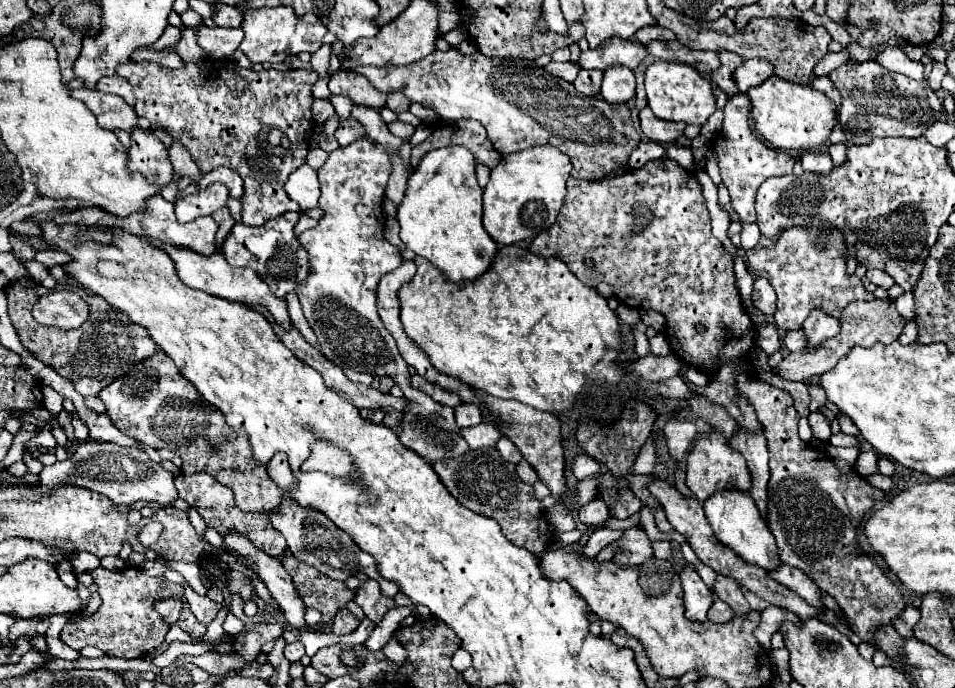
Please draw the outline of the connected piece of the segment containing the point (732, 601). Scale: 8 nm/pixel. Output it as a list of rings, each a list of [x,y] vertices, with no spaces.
[[[717,575],[715,579],[715,585],[713,585],[713,593],[725,601],[737,615],[745,615],[747,611],[751,611],[749,603],[745,601],[743,597],[743,591],[739,587],[739,583],[731,577],[725,577],[725,575]]]

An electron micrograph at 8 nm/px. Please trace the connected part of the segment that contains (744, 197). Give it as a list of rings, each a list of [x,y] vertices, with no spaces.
[[[743,93],[733,95],[725,105],[723,127],[715,137],[715,153],[719,157],[719,171],[723,185],[729,189],[729,195],[733,199],[733,209],[739,213],[743,223],[755,223],[755,193],[759,185],[769,177],[789,175],[795,165],[795,159],[789,153],[767,147],[749,127],[749,97]]]

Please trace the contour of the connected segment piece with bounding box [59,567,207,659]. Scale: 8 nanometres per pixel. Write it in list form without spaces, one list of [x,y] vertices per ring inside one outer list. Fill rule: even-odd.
[[[99,567],[95,571],[89,571],[95,585],[99,587],[101,595],[101,607],[93,613],[93,619],[75,619],[67,623],[61,631],[61,641],[77,651],[81,651],[85,645],[99,647],[105,655],[111,657],[125,657],[125,659],[135,659],[143,657],[145,653],[157,649],[167,633],[167,625],[163,619],[155,613],[153,601],[163,599],[169,595],[177,595],[183,599],[183,611],[179,617],[179,627],[191,635],[205,635],[207,625],[199,623],[195,615],[189,611],[187,601],[183,597],[183,587],[177,583],[167,583],[163,577],[149,577],[143,569],[137,567],[127,567],[123,571],[105,571],[105,567]]]

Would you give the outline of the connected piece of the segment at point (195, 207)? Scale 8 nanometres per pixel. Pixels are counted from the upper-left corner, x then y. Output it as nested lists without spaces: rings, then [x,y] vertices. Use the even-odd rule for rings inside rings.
[[[213,183],[207,189],[201,189],[195,195],[187,195],[185,199],[179,199],[175,203],[175,215],[179,223],[195,221],[197,217],[213,215],[215,211],[227,207],[229,191],[223,187],[223,183]]]

